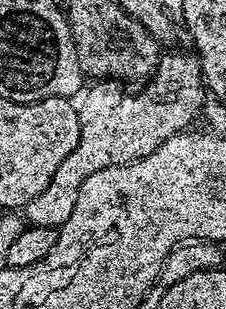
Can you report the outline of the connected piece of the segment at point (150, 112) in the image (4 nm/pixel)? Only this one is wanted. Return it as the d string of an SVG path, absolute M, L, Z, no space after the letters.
M165 52L154 76L143 87L137 88L140 90L136 94L111 79L97 80L83 90L78 101L78 147L74 147L74 151L66 155L62 167L54 171L54 179L50 179L46 191L24 206L22 217L28 225L59 230L66 219L70 219L74 203L78 203L78 191L90 175L106 167L129 165L142 159L150 155L150 151L158 151L166 139L191 126L188 124L199 115L204 105L206 86L200 72L200 58L188 53Z

